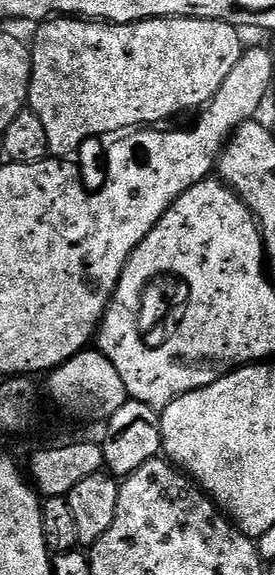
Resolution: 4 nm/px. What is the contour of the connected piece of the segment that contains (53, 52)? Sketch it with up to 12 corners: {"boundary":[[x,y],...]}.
{"boundary":[[50,19],[29,112],[66,159],[89,137],[210,104],[240,63],[227,21]]}

